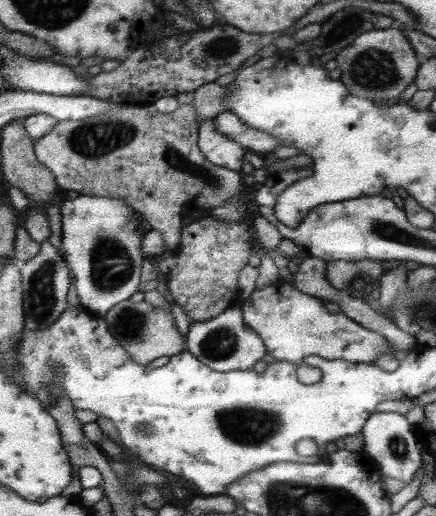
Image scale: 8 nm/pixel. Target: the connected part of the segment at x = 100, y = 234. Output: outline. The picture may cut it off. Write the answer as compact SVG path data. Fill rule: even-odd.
M84 194L75 200L67 199L61 205L61 213L63 214L62 252L75 275L75 284L81 304L94 314L105 317L118 304L129 300L141 290L143 262L148 258L143 252L143 244L147 236L147 233L143 231L145 230L143 217L139 215L137 207L131 205L125 198Z

